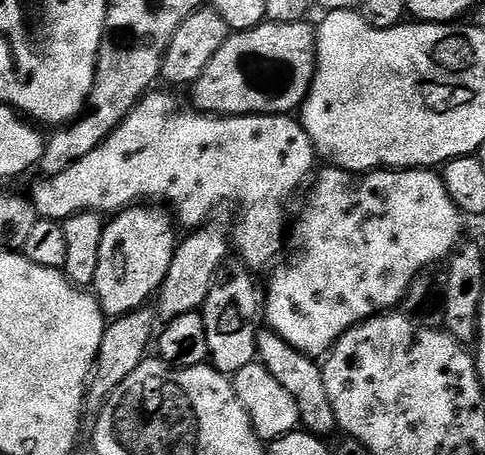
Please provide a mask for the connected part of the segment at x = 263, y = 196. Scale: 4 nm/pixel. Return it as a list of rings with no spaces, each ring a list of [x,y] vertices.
[[[148,92],[147,96],[142,97],[135,104],[131,114],[128,115],[122,123],[114,129],[110,135],[100,143],[93,151],[89,151],[89,155],[85,155],[85,159],[77,159],[77,163],[73,163],[73,167],[69,167],[65,171],[61,171],[52,177],[44,176],[43,181],[39,181],[29,190],[31,201],[35,204],[35,209],[39,212],[40,218],[48,221],[66,221],[68,217],[77,215],[78,213],[97,213],[100,215],[114,215],[121,209],[129,209],[132,205],[143,203],[165,203],[168,201],[172,205],[173,217],[180,226],[184,225],[184,230],[194,231],[208,224],[211,212],[218,205],[223,205],[226,201],[232,201],[239,208],[239,222],[235,225],[235,233],[233,229],[233,249],[237,252],[238,260],[243,261],[252,271],[260,271],[259,269],[270,270],[276,264],[275,256],[283,249],[283,228],[287,225],[287,204],[291,201],[291,196],[302,187],[306,186],[312,180],[313,174],[316,172],[317,154],[313,143],[309,139],[309,135],[303,129],[302,120],[296,119],[291,115],[282,113],[254,113],[253,115],[245,115],[244,117],[216,117],[210,113],[201,113],[194,108],[188,107],[180,113],[175,113],[179,101],[171,93],[155,93]]]

